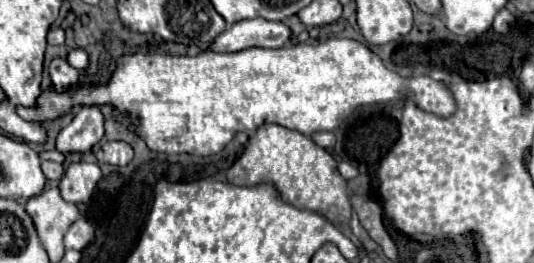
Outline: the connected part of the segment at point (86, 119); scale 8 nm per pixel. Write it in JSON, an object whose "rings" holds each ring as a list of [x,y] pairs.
{"rings":[[[82,107],[76,117],[56,137],[56,149],[62,153],[86,153],[104,135],[104,115],[100,107]]]}

